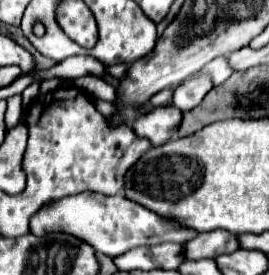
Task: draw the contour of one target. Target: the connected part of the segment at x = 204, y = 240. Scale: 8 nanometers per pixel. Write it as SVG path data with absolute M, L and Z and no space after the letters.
M215 229L209 233L199 233L187 243L187 259L219 257L223 253L233 253L239 249L239 239L233 233Z

